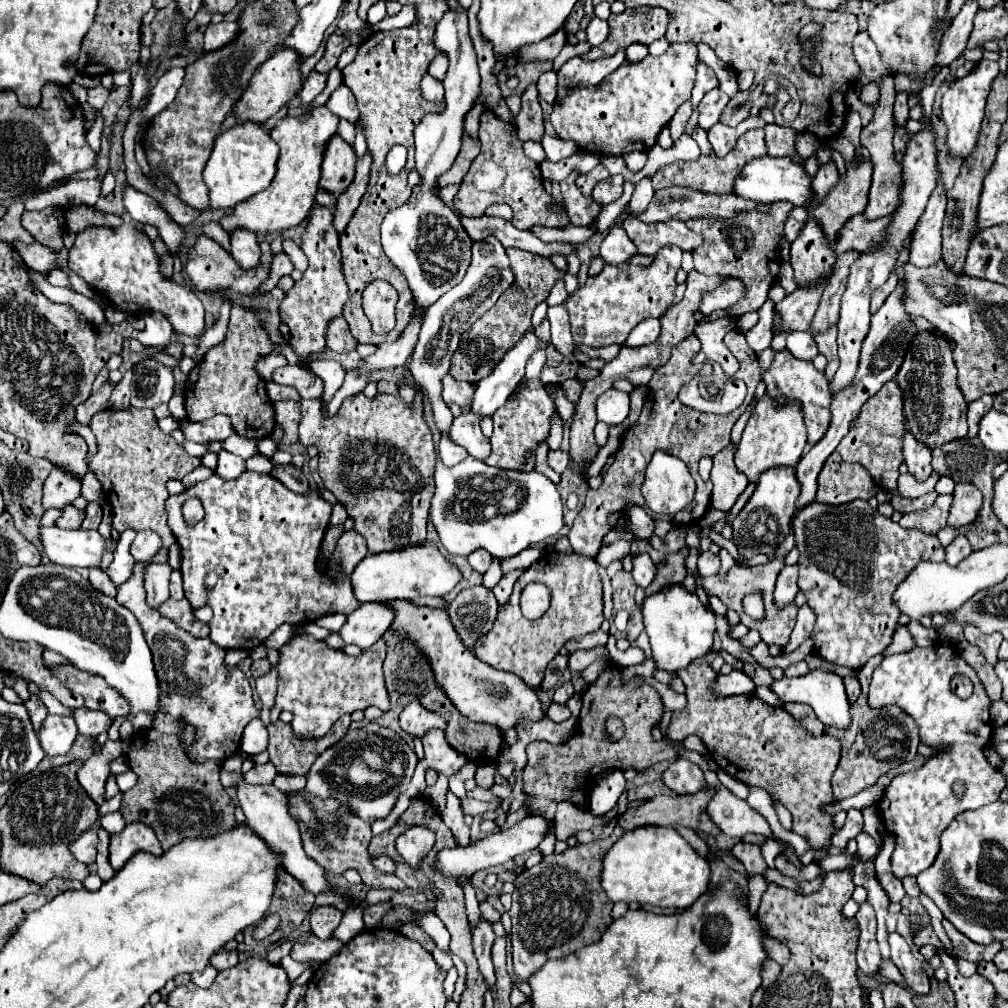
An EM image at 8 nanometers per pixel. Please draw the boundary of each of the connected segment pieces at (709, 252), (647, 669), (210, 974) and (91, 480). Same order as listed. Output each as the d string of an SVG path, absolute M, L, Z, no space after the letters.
M774 202L770 214L748 212L730 220L688 220L686 222L690 230L700 232L704 238L702 246L692 252L694 268L706 276L726 276L726 278L742 280L746 284L746 298L734 304L734 308L728 308L728 316L732 318L742 316L750 310L758 310L766 302L768 290L778 278L780 256L776 254L776 250L778 250L780 238L784 236L782 228L786 224L786 216L790 214L790 208L792 204Z
M644 660L636 666L628 666L624 668L624 676L622 676L622 682L628 682L632 676L644 676L644 678L652 678L656 672L656 666L654 666L654 660Z
M208 964L202 972L192 972L192 982L200 988L208 988L214 982L216 974L218 974L218 970L212 964Z
M88 472L82 480L82 496L88 500L88 502L96 502L96 504L102 504L102 486L100 482L96 480L96 476L92 472Z

